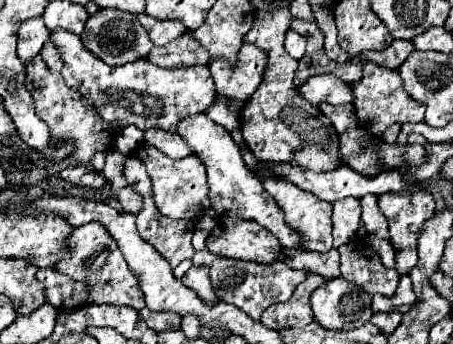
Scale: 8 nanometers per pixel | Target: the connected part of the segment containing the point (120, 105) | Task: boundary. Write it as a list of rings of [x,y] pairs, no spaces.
[[[55,29],[51,31],[51,41],[57,43],[57,49],[65,61],[61,69],[65,83],[77,89],[97,109],[97,113],[113,125],[115,131],[135,125],[141,131],[157,127],[175,133],[181,117],[207,111],[217,95],[207,65],[161,69],[149,59],[137,59],[121,67],[109,67],[101,59],[93,57],[85,45],[81,45],[79,35],[65,29]]]

